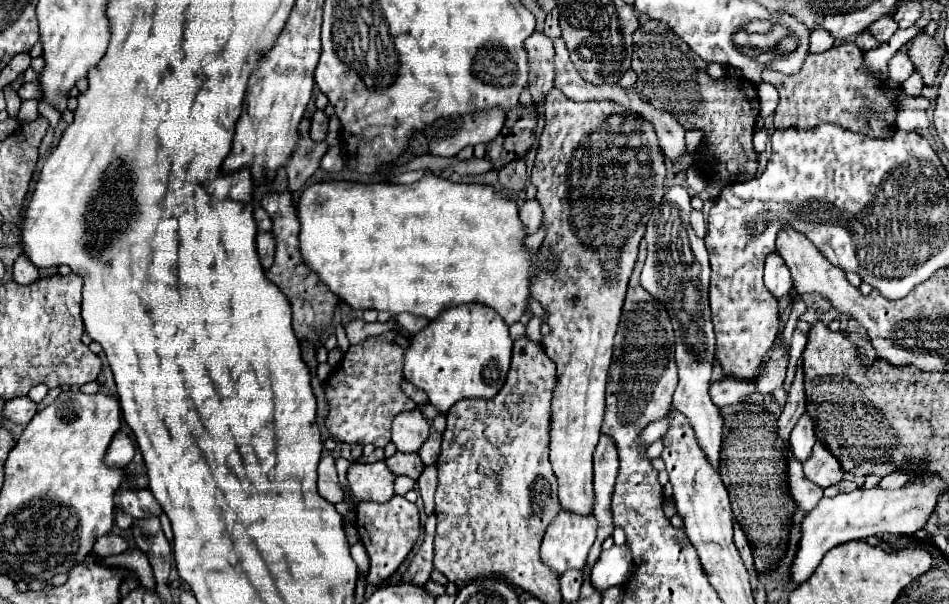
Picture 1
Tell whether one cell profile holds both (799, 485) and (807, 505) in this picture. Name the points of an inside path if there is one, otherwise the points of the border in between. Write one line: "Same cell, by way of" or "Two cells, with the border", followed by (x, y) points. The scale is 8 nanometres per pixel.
Same cell, by way of (803, 495)

